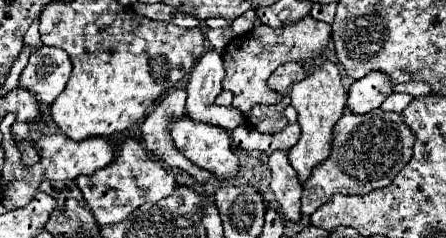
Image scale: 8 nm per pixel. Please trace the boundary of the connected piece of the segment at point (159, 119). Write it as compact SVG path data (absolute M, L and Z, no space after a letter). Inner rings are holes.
M172 89L158 105L156 109L144 119L140 131L142 131L142 143L148 153L162 159L164 167L168 169L182 169L196 177L198 181L208 181L210 175L202 173L202 169L194 169L190 161L186 161L178 149L174 149L170 127L172 123L185 112L186 93L182 89Z

